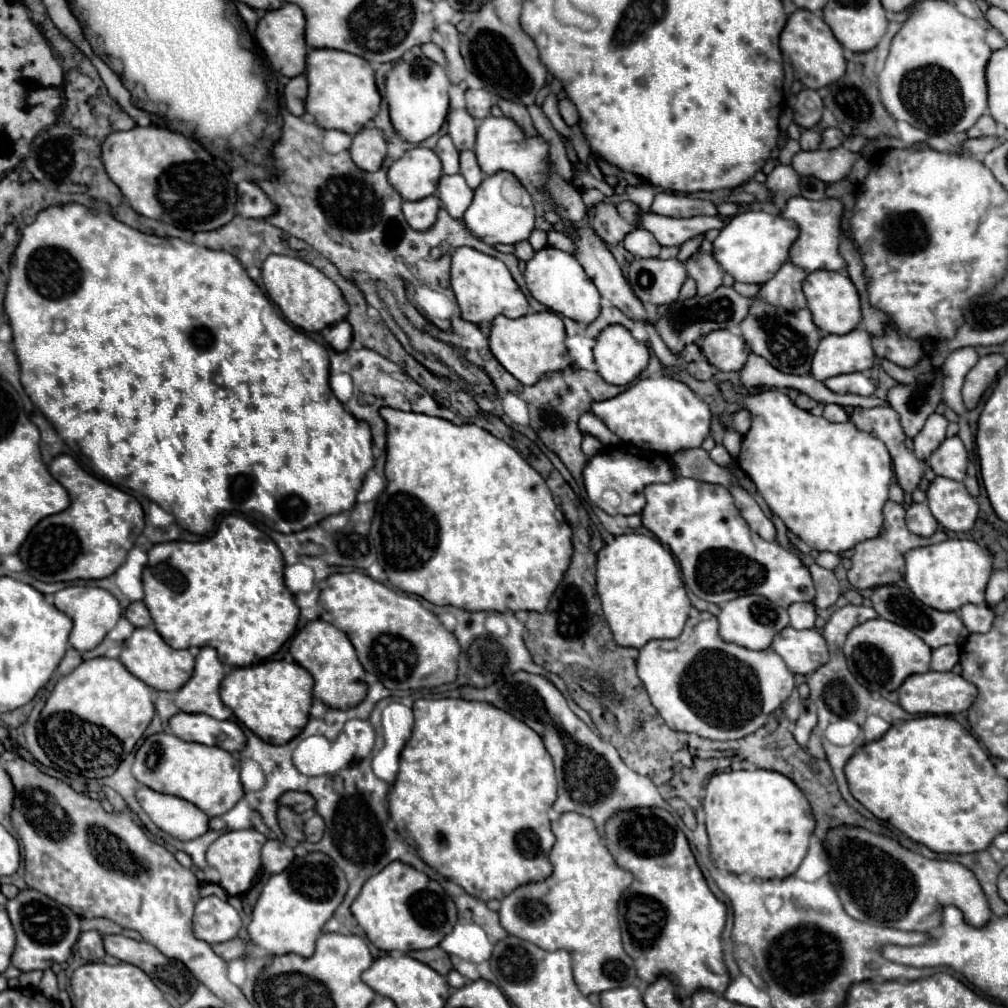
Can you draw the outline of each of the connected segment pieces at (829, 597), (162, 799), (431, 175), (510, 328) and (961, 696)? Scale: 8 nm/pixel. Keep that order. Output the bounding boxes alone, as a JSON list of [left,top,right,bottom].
[[810,563,840,609],[136,787,210,839],[388,149,442,201],[490,311,572,385],[898,671,976,715]]

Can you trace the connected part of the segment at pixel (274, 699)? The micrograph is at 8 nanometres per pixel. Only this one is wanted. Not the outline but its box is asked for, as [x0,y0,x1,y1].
[220,661,314,745]

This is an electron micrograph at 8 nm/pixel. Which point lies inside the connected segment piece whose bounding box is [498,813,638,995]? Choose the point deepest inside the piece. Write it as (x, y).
(580, 899)

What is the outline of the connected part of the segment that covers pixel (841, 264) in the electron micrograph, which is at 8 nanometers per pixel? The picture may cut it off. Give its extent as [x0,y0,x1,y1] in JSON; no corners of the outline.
[780,197,846,271]

